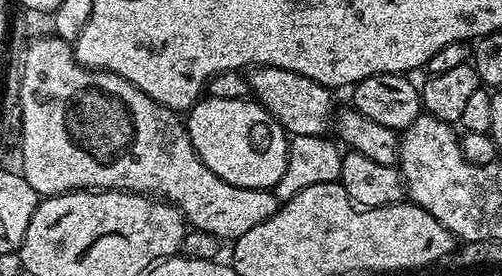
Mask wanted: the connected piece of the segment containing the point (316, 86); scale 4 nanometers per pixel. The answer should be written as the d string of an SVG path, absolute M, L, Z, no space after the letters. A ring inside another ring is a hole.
M274 66L251 69L247 73L247 78L251 95L256 103L261 104L284 127L289 137L324 136L329 131L330 121L334 116L333 93L329 89L302 74L294 74L294 70L282 70ZM327 128L328 131L326 131Z

